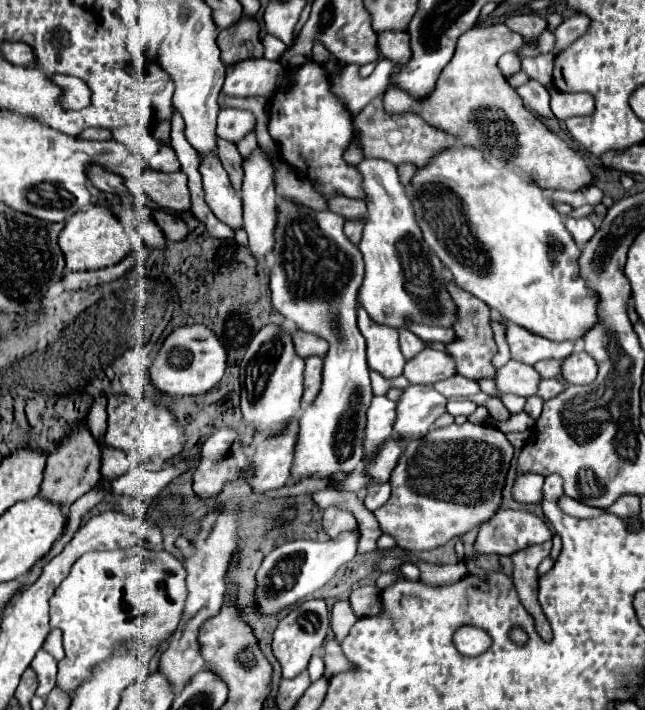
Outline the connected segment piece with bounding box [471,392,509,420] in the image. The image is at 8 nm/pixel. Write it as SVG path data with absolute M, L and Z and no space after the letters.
M479 392L477 396L471 396L471 400L479 406L485 406L493 420L507 420L509 418L509 412L507 412L507 408L503 406L503 402L499 398L493 398L493 396L487 396L487 394Z

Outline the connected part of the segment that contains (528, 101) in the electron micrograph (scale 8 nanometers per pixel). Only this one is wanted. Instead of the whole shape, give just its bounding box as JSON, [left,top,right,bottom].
[515,80,553,118]

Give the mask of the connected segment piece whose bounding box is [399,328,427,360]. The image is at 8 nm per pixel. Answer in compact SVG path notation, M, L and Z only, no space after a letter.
M401 328L399 330L399 340L401 340L401 352L403 352L403 356L407 358L407 360L411 360L413 356L417 356L427 344L419 338L419 336L415 336L413 332L409 332L409 330L405 330L405 328Z

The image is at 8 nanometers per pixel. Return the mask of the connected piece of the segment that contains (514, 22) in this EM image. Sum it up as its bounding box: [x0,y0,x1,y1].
[505,14,547,40]

